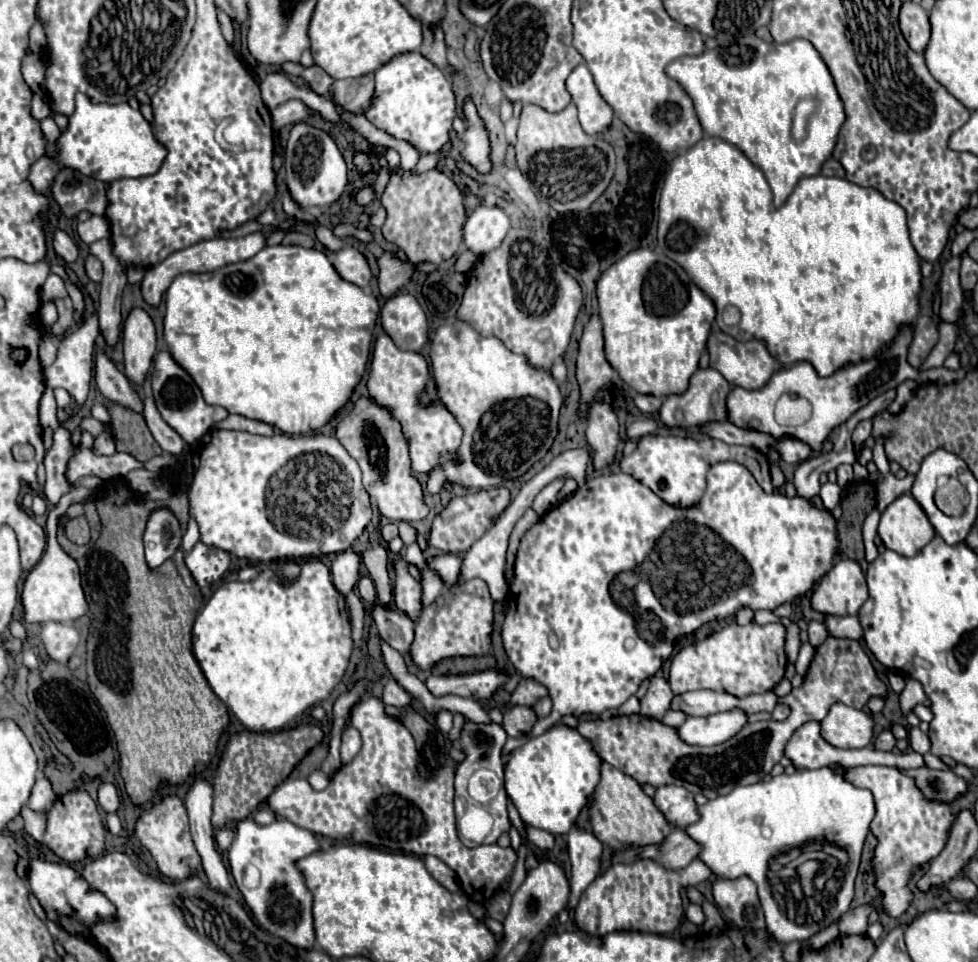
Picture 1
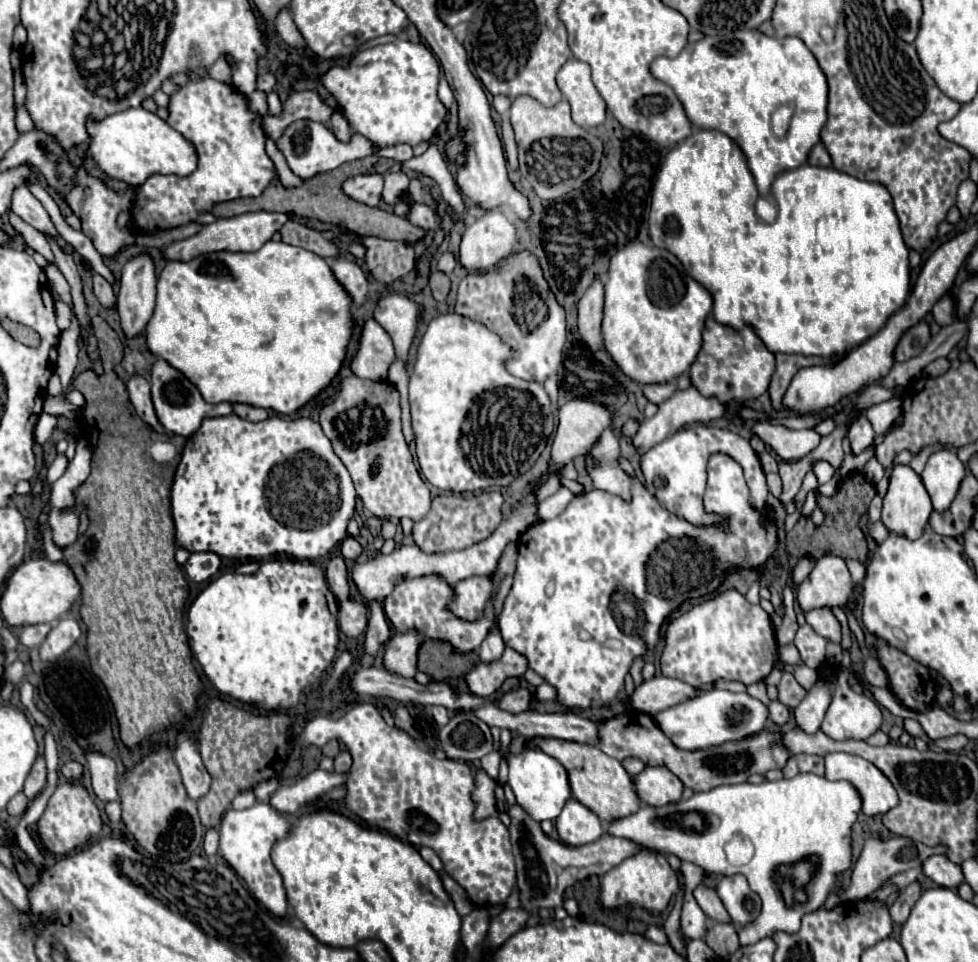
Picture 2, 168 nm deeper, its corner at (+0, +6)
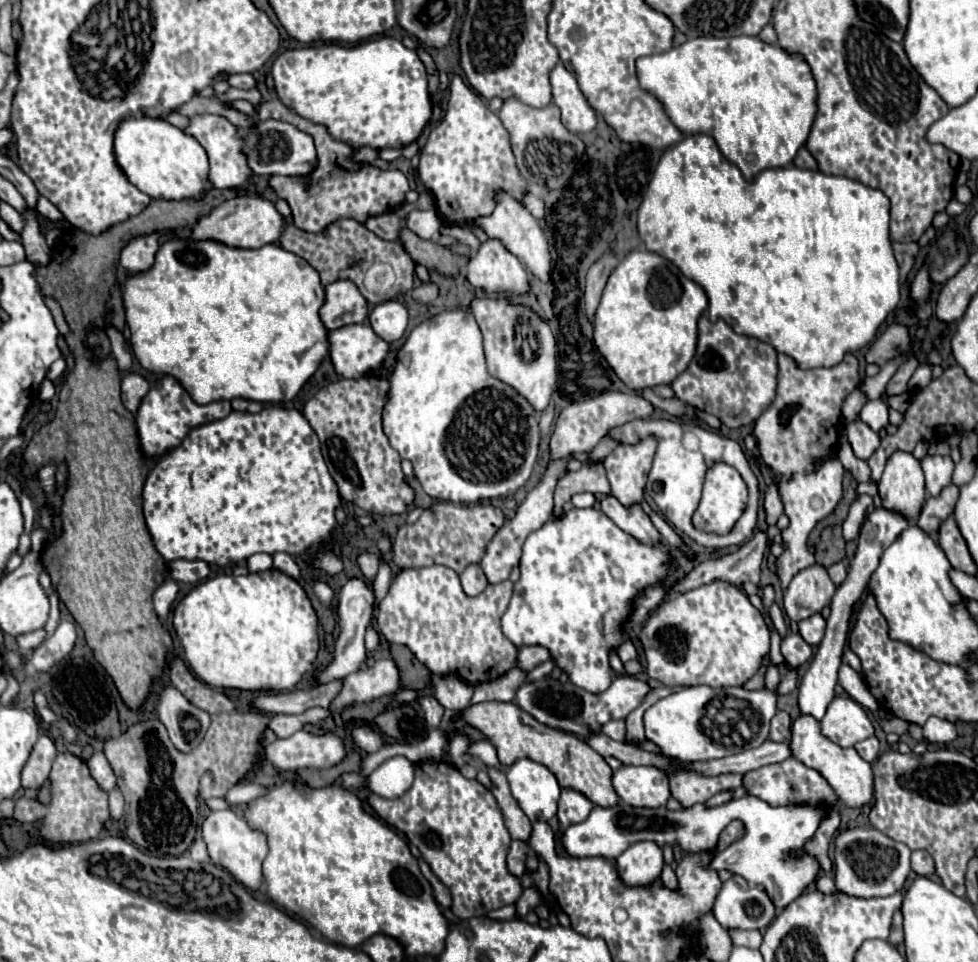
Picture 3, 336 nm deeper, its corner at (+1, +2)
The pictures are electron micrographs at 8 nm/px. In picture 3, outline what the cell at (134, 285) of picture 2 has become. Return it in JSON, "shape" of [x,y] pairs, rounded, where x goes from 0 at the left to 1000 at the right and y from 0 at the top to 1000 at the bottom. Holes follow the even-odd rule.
{"shape":[[[164,241],[135,249],[125,260],[123,279],[129,285],[143,285],[143,283],[153,281],[153,277],[157,277],[157,268],[162,262],[162,247],[164,247]]]}

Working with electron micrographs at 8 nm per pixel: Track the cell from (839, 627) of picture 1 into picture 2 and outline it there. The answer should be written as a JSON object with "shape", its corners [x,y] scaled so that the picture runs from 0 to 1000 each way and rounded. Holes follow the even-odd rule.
{"shape":[[[835,632],[835,634],[829,634],[823,638],[823,644],[825,649],[842,663],[858,669],[860,667],[860,651],[858,651],[858,644],[850,638],[848,632]]]}

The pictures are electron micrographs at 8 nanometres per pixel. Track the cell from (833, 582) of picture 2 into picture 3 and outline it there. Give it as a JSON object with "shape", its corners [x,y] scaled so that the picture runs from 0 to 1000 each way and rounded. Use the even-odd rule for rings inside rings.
{"shape":[[[843,588],[818,593],[802,615],[802,634],[808,644],[822,644],[849,628],[855,615],[853,605]]]}

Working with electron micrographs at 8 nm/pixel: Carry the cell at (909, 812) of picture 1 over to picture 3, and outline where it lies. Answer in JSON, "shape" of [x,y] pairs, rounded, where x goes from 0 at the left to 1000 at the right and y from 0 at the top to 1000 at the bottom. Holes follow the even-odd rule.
{"shape":[[[818,744],[816,748],[812,748],[808,778],[810,778],[812,788],[816,788],[820,794],[836,800],[847,811],[847,815],[853,819],[855,827],[859,830],[859,834],[863,838],[881,840],[892,832],[892,827],[894,827],[894,805],[892,805],[890,794],[885,790],[881,790],[873,778],[859,778],[857,773],[853,773],[845,765],[840,765],[834,746]]]}

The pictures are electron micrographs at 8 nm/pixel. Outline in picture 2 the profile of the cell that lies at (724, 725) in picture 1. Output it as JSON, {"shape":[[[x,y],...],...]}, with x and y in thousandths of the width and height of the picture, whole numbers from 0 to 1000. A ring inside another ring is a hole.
{"shape":[[[723,717],[711,726],[684,734],[668,744],[670,753],[680,761],[680,765],[692,778],[704,780],[704,782],[737,775],[741,771],[754,771],[764,765],[776,763],[782,757],[784,746],[786,746],[786,738],[778,728],[766,723],[764,719],[754,721],[745,717]],[[756,742],[758,746],[754,748]]]}

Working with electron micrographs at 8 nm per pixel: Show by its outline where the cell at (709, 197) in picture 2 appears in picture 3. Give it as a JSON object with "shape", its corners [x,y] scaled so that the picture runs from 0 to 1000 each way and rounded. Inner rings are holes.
{"shape":[[[724,139],[701,141],[697,148],[679,158],[663,191],[663,200],[652,216],[652,241],[665,262],[683,268],[689,277],[697,281],[697,285],[701,285],[701,289],[710,291],[720,299],[726,312],[724,331],[728,335],[732,335],[734,331],[742,333],[742,337],[751,345],[771,349],[783,358],[789,358],[793,366],[812,372],[812,376],[816,376],[816,380],[820,380],[822,385],[838,380],[843,383],[855,380],[867,366],[875,366],[888,360],[896,351],[900,337],[918,318],[920,312],[920,281],[910,249],[910,208],[906,206],[906,202],[863,183],[847,183],[840,181],[838,177],[822,177],[814,173],[787,175],[775,181],[771,189],[763,189],[755,173],[751,173],[738,162],[734,150]]]}

